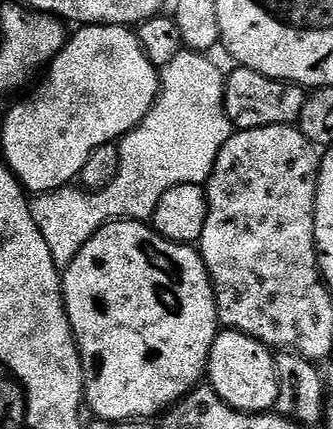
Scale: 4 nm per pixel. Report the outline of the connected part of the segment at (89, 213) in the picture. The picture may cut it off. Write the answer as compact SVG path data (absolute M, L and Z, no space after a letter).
M185 51L174 55L170 63L163 66L160 73L160 93L156 102L146 115L146 119L138 127L121 137L120 170L111 185L99 191L57 191L41 193L31 198L34 223L38 223L38 231L42 231L42 239L46 239L46 247L50 247L50 255L54 255L56 268L63 271L68 268L74 255L82 251L82 247L93 237L103 225L109 221L143 221L147 222L158 207L158 199L170 191L170 187L179 185L204 185L214 171L214 163L218 159L218 151L233 135L234 126L226 115L224 106L225 70L220 70L212 62L211 56L203 53Z

